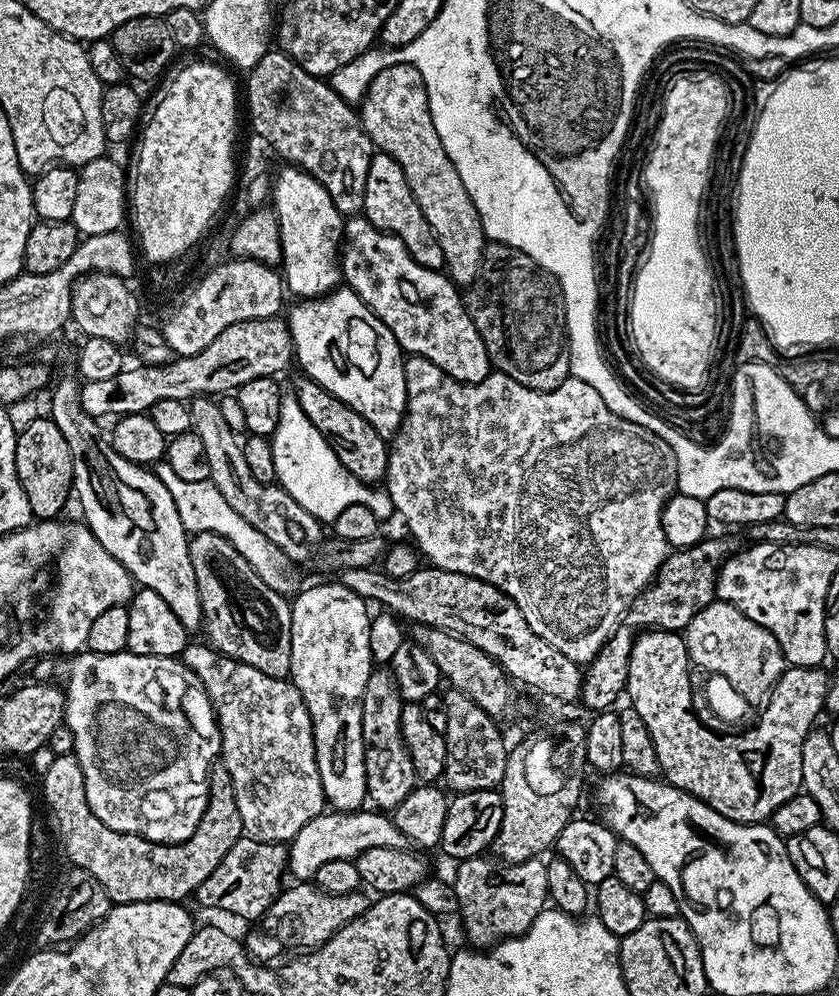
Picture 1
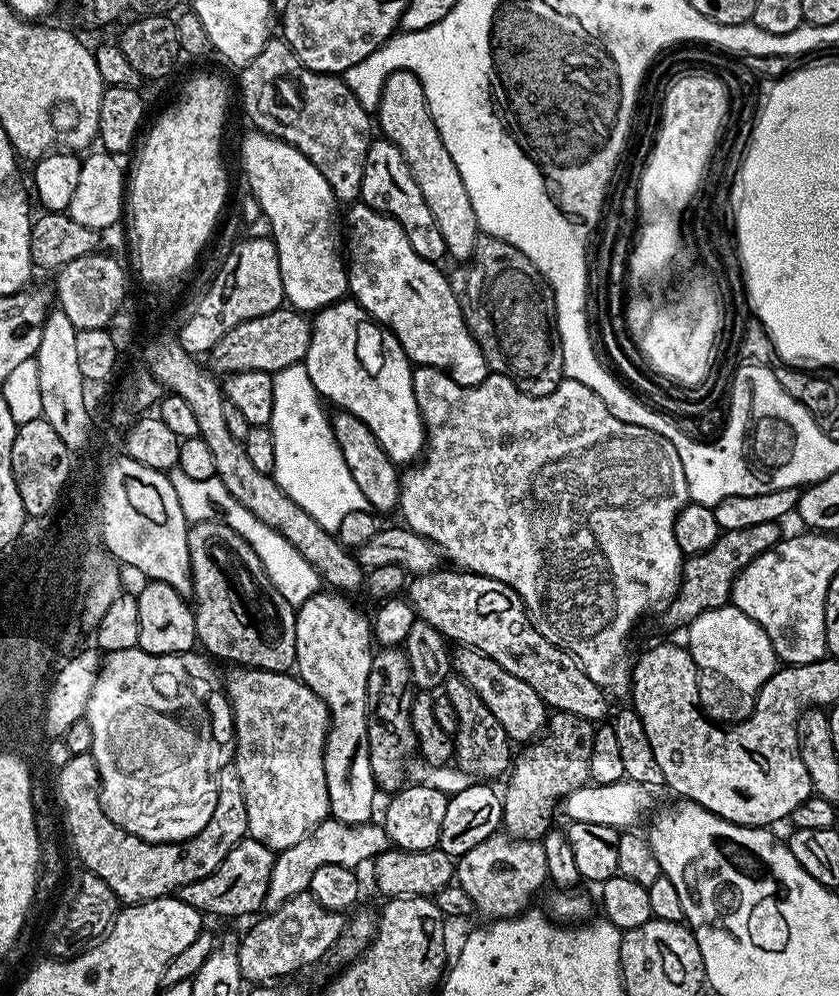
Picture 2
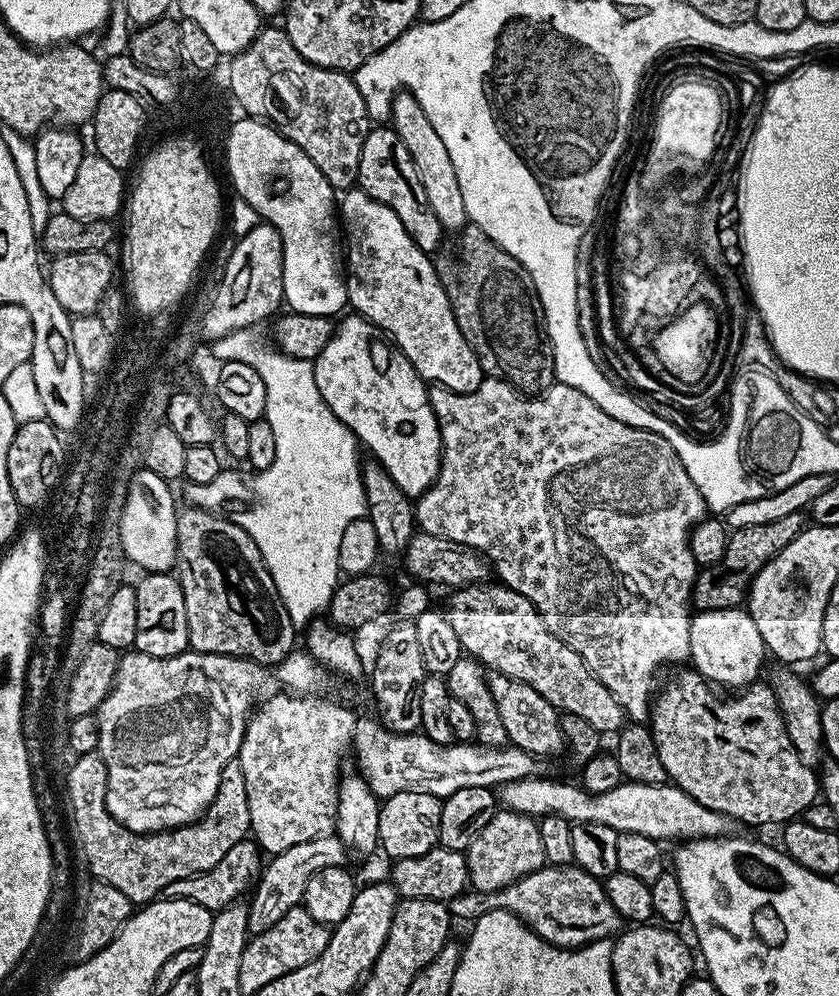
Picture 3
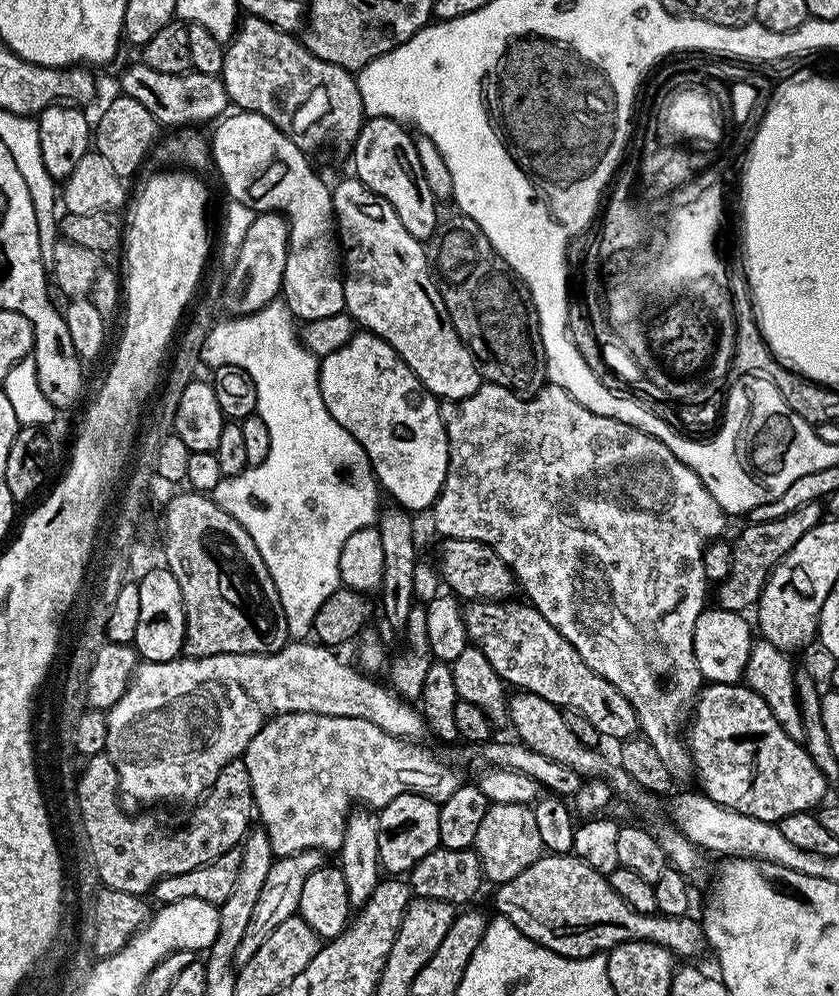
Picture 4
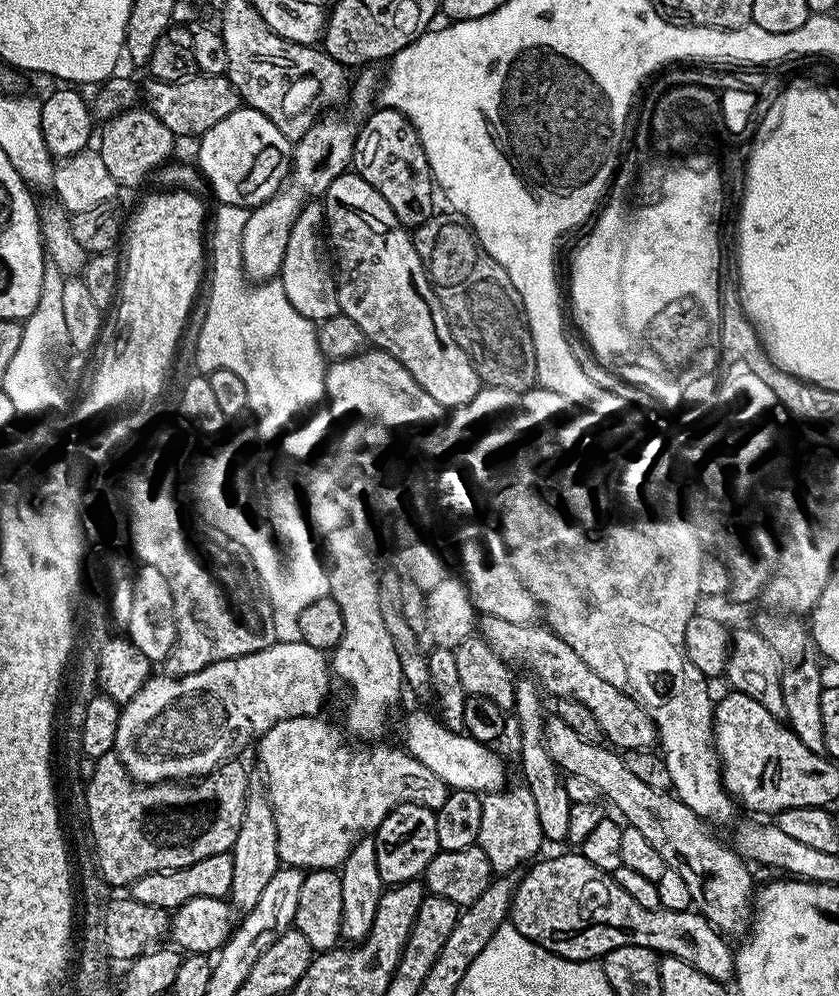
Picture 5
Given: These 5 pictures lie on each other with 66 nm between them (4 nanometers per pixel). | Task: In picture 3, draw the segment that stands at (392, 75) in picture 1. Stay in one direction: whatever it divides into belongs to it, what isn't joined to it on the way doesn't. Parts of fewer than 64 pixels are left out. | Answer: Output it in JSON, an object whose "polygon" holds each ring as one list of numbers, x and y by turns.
{"polygon":[[401,90,392,98,392,115,390,127,406,142,406,150,410,150,410,158,418,170,418,178,422,178,422,190,426,190,426,202,430,202,430,210,438,217,438,222,449,233,455,234,469,223,466,214,466,202,462,202,462,189,458,187,458,174,454,174,454,162,450,162,450,153,442,138,438,138,438,130,430,126,430,118,414,98,411,92]]}

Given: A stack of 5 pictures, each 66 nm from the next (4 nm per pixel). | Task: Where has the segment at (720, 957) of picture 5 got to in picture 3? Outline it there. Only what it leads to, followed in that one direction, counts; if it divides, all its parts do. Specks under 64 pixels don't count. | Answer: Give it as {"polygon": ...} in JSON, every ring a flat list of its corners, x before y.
{"polygon":[[545,865,530,875,515,880,510,886,502,890,486,892,470,888,462,895,456,895,446,902,449,915,453,919,474,922,478,917,489,913,490,910,506,909,519,917,524,924,539,934,544,940,559,948,578,948,594,941,609,939,617,935,623,927,624,921,606,896,603,883,595,876,577,868,575,865]]}

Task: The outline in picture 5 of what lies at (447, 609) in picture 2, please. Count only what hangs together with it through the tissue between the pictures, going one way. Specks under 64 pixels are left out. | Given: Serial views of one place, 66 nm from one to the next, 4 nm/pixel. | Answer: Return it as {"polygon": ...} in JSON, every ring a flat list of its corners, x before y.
{"polygon":[[483,615,478,622,478,632,500,658,512,666,520,664,533,674,543,691,556,696,555,699,572,699,582,702,590,714,597,719,603,730,605,741,621,751,651,749,657,743,656,727,642,704,634,702,629,695,623,694,616,686,598,677,594,670,574,653,573,648,560,638,551,627,512,623,494,615]]}

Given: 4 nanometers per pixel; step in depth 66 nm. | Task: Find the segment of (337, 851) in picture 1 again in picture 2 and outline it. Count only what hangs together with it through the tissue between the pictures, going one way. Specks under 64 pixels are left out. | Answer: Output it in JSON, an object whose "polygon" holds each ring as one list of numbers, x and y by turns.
{"polygon":[[331,818,324,820,310,834,306,834,302,842,294,842,294,846,283,849,277,855,274,870,270,872,270,886,266,890,264,908,273,912,290,897,308,891,308,883,310,878,314,878,314,870,320,869,321,866,337,864,359,869,360,864,367,865,378,853,386,851,389,847,386,830,379,823,343,824]]}

